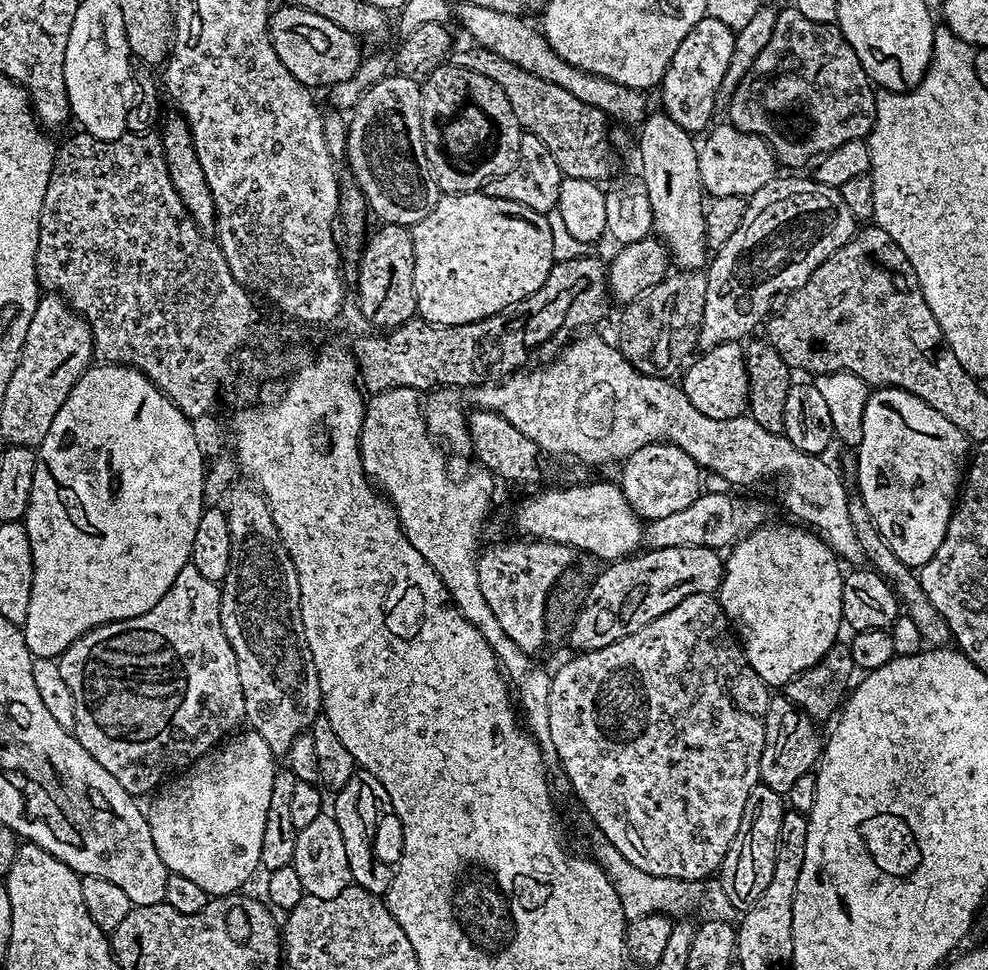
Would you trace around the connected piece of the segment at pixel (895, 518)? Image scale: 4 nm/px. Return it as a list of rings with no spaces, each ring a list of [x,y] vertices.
[[[876,388],[869,395],[862,420],[862,442],[854,452],[854,456],[856,456],[857,484],[855,484],[855,487],[866,502],[866,510],[870,510],[870,518],[874,518],[874,522],[878,526],[882,538],[886,538],[890,550],[894,550],[894,554],[898,554],[898,558],[902,558],[902,562],[913,570],[919,570],[923,564],[930,562],[930,558],[934,558],[934,554],[942,546],[942,542],[946,538],[952,510],[957,503],[958,493],[962,488],[962,477],[966,472],[966,461],[970,456],[970,448],[968,452],[968,447],[970,447],[970,441],[968,437],[962,434],[962,430],[958,430],[958,426],[954,426],[954,422],[950,422],[950,418],[942,418],[942,414],[938,414],[938,410],[934,410],[934,406],[926,406],[926,402],[922,402],[922,398],[918,398],[901,388]]]

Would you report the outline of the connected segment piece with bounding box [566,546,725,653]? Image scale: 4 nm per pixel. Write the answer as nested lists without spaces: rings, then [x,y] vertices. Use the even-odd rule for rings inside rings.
[[[666,546],[642,552],[609,563],[605,567],[608,569],[593,582],[588,601],[579,606],[566,637],[577,653],[602,650],[602,646],[610,646],[634,634],[634,630],[642,630],[642,626],[654,622],[654,618],[662,618],[662,614],[674,610],[682,598],[719,593],[724,580],[725,557],[717,549]]]

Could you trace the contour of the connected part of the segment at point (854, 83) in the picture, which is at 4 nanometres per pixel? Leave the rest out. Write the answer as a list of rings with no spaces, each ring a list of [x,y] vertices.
[[[787,6],[787,8],[783,9],[781,7],[779,9],[776,17],[776,25],[774,26],[774,34],[770,34],[770,42],[766,42],[766,46],[762,46],[762,54],[758,54],[758,58],[754,58],[754,66],[750,66],[750,70],[746,70],[746,74],[738,82],[738,86],[730,93],[729,100],[732,101],[728,104],[727,119],[738,130],[752,132],[754,135],[762,137],[772,148],[772,153],[776,156],[777,161],[783,167],[784,164],[788,167],[785,169],[800,170],[803,164],[809,163],[808,165],[811,165],[817,158],[825,156],[827,152],[832,152],[835,148],[842,146],[846,142],[864,140],[876,124],[877,95],[877,89],[866,74],[862,62],[858,62],[858,54],[854,54],[850,42],[846,42],[846,38],[840,33],[840,29],[835,23],[819,24],[818,22],[812,22],[808,18],[804,18],[796,7]]]

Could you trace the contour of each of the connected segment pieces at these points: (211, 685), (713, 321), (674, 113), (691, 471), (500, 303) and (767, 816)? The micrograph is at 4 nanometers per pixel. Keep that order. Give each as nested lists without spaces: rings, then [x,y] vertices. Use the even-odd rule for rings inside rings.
[[[188,563],[185,568],[178,570],[178,578],[174,578],[174,586],[170,586],[170,590],[166,590],[166,594],[160,599],[158,606],[146,610],[146,614],[138,614],[138,618],[110,622],[90,630],[85,636],[79,636],[58,657],[62,678],[66,678],[66,686],[70,686],[70,694],[74,694],[76,710],[74,735],[77,742],[87,750],[90,758],[94,758],[98,762],[98,766],[102,766],[102,770],[110,770],[110,774],[114,774],[114,778],[118,778],[118,786],[122,786],[122,790],[126,790],[131,796],[140,798],[143,797],[143,792],[151,793],[153,790],[159,789],[169,777],[181,770],[187,770],[195,760],[199,760],[200,757],[212,751],[225,737],[235,733],[241,727],[239,724],[242,724],[244,720],[244,691],[242,690],[242,678],[238,678],[238,662],[234,658],[230,638],[226,638],[226,630],[222,630],[220,590],[220,584],[210,582],[210,578],[205,578],[192,563]]]
[[[800,174],[777,175],[762,190],[747,197],[746,218],[742,226],[726,242],[726,246],[715,249],[713,258],[706,268],[706,306],[702,310],[699,347],[707,350],[719,344],[743,341],[743,336],[751,337],[756,327],[765,323],[769,315],[768,303],[779,291],[793,293],[858,231],[858,221],[850,214],[846,202],[842,202],[839,188],[820,184],[815,178],[803,180]]]
[[[707,14],[696,23],[694,30],[682,38],[682,46],[674,50],[674,58],[670,58],[670,66],[658,85],[663,111],[682,130],[700,134],[713,121],[716,112],[716,96],[721,95],[722,78],[726,78],[726,70],[730,66],[730,54],[734,54],[733,28],[726,22],[718,22],[718,18]]]
[[[661,442],[642,446],[642,450],[634,450],[634,454],[623,461],[621,468],[624,469],[620,472],[618,483],[626,502],[630,502],[641,521],[666,518],[678,510],[686,510],[694,498],[702,495],[702,469],[696,465],[694,458],[690,458],[690,454],[686,454],[686,450],[678,450],[678,446],[673,444]]]
[[[482,190],[478,192],[454,192],[441,195],[440,201],[422,218],[422,222],[411,225],[412,241],[414,242],[414,290],[416,291],[416,311],[419,319],[426,324],[438,324],[442,328],[455,328],[460,324],[478,322],[487,316],[503,312],[520,300],[525,300],[534,290],[538,290],[546,282],[554,261],[557,259],[556,237],[550,230],[548,216],[543,212],[535,212],[518,202],[510,202],[502,198],[488,196]]]
[[[759,783],[754,786],[754,790],[750,790],[750,798],[746,798],[744,807],[744,817],[738,826],[738,834],[734,834],[734,842],[728,847],[718,873],[726,898],[730,898],[737,910],[746,910],[751,904],[758,902],[762,890],[770,886],[778,850],[778,830],[782,830],[785,811],[785,797],[770,790],[770,786]]]

